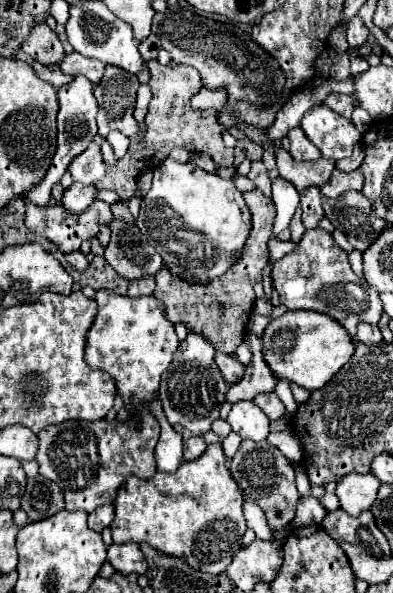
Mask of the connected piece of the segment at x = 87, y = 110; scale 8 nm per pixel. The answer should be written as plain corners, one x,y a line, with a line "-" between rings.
76,76
72,84
62,86
58,90
58,100
60,100
60,112
58,112
58,150
56,150
56,156
52,160
52,166
50,166
44,182
40,182
40,186
32,188
30,194
28,194
28,198
32,202
36,202
38,206
46,206
50,202
52,186
60,182
60,178
68,170
68,164
78,154
82,154
88,148
88,144
92,142
92,138
98,134
98,126
96,126
98,104
96,104
96,98
94,98
94,86
92,86
92,82
88,82
88,78

